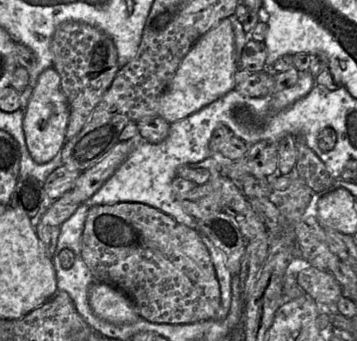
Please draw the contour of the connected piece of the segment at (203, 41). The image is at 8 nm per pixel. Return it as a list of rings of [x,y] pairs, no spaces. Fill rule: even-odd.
[[[225,18],[199,37],[184,56],[161,98],[157,115],[173,123],[202,109],[235,89],[238,69],[233,26],[230,19]]]

